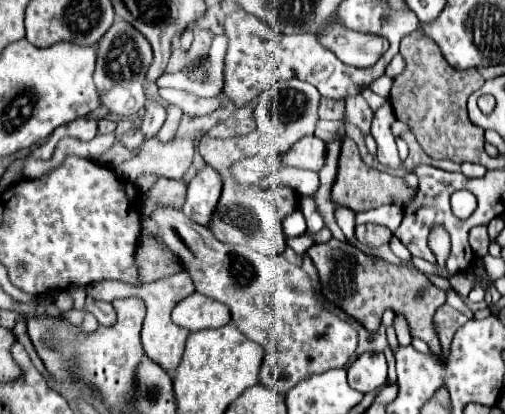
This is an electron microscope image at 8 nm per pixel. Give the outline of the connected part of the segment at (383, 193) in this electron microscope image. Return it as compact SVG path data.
M345 136L341 140L337 178L335 178L333 188L331 188L331 200L337 206L345 206L353 212L367 212L367 210L373 210L373 208L379 208L385 204L395 204L395 206L403 208L403 206L407 206L407 202L411 202L411 198L415 198L415 194L417 194L417 188L407 186L403 178L367 166L361 160L357 144L349 136Z

